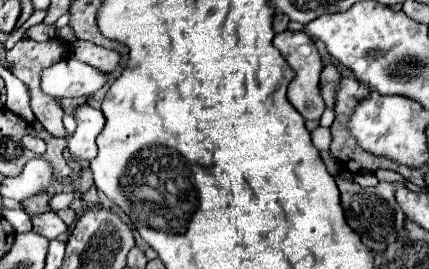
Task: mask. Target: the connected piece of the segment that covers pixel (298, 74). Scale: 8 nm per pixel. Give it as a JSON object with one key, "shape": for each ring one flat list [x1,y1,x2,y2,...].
{"shape":[[285,30,281,34,275,34,273,38,273,46,283,54,283,58,289,62,289,66,295,72,295,78,291,81,287,90,289,102,297,108,297,112,307,118,307,120,319,120,323,110,325,110,325,102,319,94,319,80,321,70,323,70,323,62,321,56,313,44,313,40,305,34,305,32,291,32]]}

